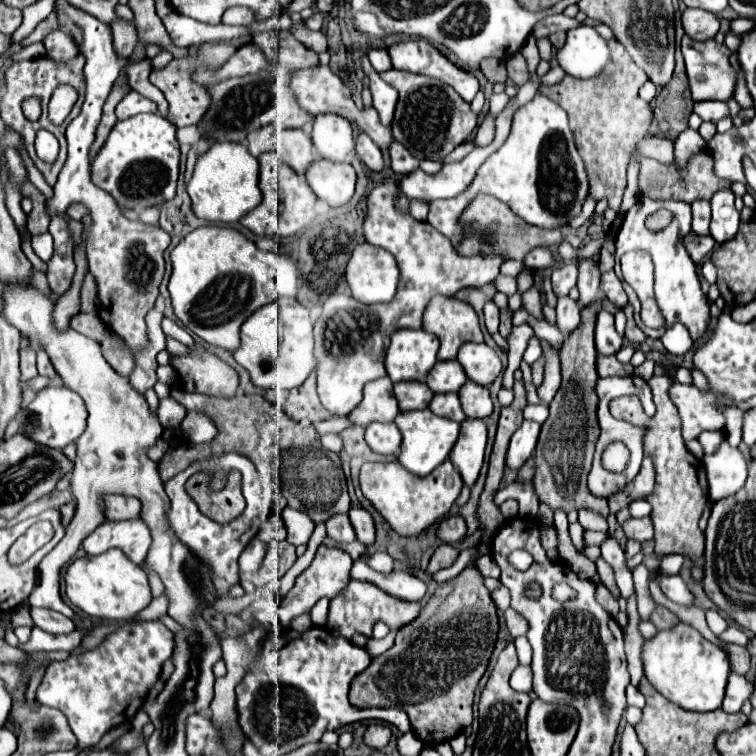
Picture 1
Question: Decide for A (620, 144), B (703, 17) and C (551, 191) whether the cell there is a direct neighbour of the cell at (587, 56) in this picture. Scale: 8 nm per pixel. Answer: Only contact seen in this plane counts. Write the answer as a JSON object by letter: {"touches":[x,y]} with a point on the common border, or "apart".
{"A":{"touches":[603,68]},"B":"apart","C":"apart"}

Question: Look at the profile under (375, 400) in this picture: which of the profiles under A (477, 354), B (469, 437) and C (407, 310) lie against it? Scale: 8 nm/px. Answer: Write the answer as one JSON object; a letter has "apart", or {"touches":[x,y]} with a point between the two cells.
{"A":"apart","B":"apart","C":{"touches":[362,393]}}

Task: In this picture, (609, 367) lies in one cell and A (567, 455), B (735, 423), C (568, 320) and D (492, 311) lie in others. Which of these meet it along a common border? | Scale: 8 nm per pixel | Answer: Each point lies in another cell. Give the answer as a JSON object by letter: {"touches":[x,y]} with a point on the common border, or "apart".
{"A":{"touches":[595,366]},"B":"apart","C":"apart","D":"apart"}

